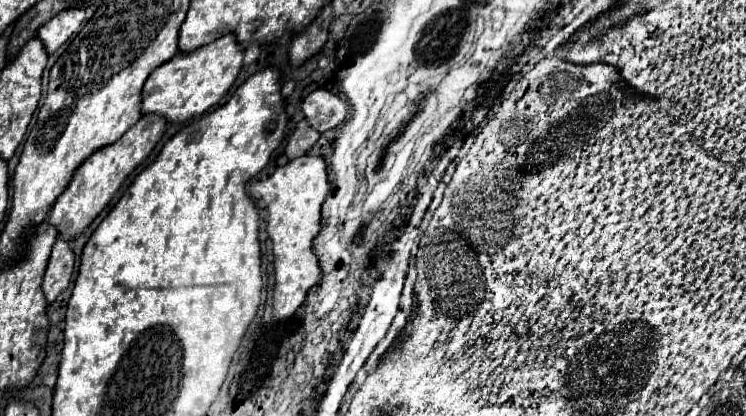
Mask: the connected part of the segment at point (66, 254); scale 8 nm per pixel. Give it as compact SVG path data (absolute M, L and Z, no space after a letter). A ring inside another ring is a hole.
M58 238L52 248L52 254L50 254L50 260L46 266L46 274L42 280L42 290L44 290L48 304L52 304L56 300L56 296L70 284L72 270L74 270L74 254L72 254L68 242Z

